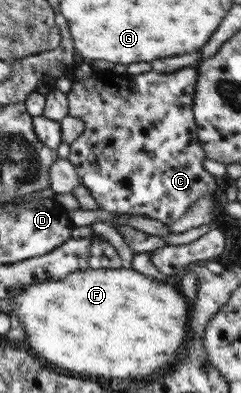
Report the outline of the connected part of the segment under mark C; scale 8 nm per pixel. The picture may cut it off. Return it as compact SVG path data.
M183 67L168 73L156 73L150 70L136 75L96 72L95 76L84 79L84 81L72 80L70 91L65 94L67 97L67 115L81 119L84 129L69 144L67 160L74 166L76 175L79 177L79 183L87 189L92 199L97 203L98 208L105 209L110 213L147 217L148 219L155 219L156 221L170 224L182 217L189 210L189 207L192 207L200 199L201 195L215 194L217 191L215 177L209 175L202 168L202 161L204 161L205 155L198 143L197 129L193 120L192 96L194 88L196 88L196 79L197 67Z

